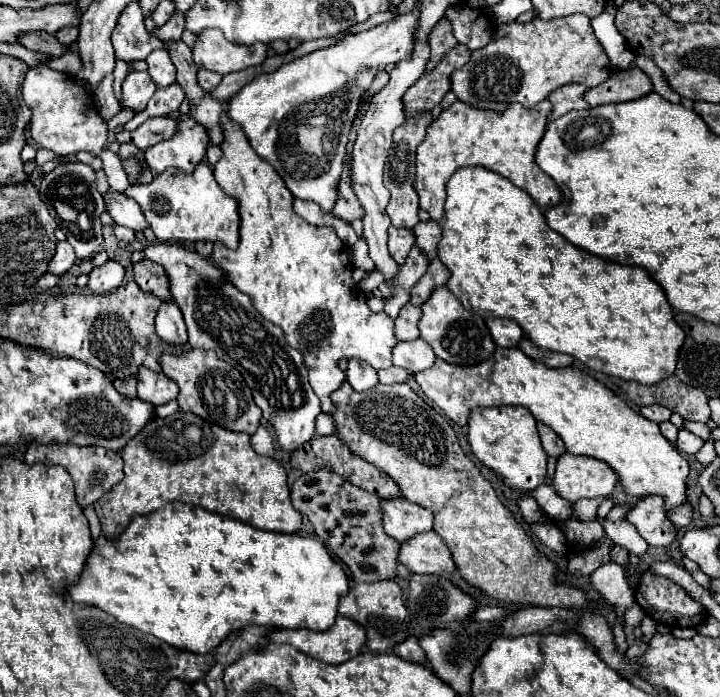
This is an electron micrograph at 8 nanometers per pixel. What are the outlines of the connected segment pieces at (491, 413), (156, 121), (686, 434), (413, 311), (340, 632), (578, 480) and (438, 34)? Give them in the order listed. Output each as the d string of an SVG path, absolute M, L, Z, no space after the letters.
M500 405L500 407L476 407L468 417L468 445L474 457L498 473L502 483L518 493L534 491L546 481L546 461L548 455L542 449L536 419L526 407L520 405Z
M152 117L144 121L138 129L134 131L122 131L116 135L118 143L132 143L138 149L148 149L164 139L170 139L176 133L176 121L168 117Z
M680 429L678 431L678 441L676 441L676 449L680 453L686 453L686 455L694 455L702 449L704 441L700 437L696 437L694 433L690 433L688 429Z
M411 303L402 307L400 315L394 319L394 335L398 341L410 341L418 337L418 315L422 315L420 307L414 307Z
M338 615L336 623L326 631L318 633L310 629L280 629L272 631L268 639L292 643L296 649L318 661L338 665L356 657L366 647L366 629L352 619Z
M564 453L556 461L556 475L552 487L560 497L576 503L584 497L608 497L618 481L616 471L594 457Z
M444 19L436 23L436 27L432 29L430 33L430 61L426 63L426 71L432 71L440 61L442 57L456 47L456 39L450 31L450 23L446 23Z

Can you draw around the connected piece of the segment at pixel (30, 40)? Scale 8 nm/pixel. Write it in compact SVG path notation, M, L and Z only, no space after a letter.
M46 31L22 33L22 35L18 35L18 43L22 43L30 51L40 51L40 53L52 55L52 57L60 57L66 51L66 45L58 43L58 39L54 39L54 35L50 35Z

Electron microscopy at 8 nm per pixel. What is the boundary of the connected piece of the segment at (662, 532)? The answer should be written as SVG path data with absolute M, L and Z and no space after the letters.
M648 495L648 497L640 499L634 505L634 509L628 513L626 519L632 525L636 525L638 533L648 541L648 545L666 547L678 535L678 529L668 519L668 511L664 507L664 497L660 497L660 495Z

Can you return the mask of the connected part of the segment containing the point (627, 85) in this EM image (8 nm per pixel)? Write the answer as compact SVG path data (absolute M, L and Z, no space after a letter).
M620 69L614 75L610 75L604 83L592 87L586 91L586 101L590 107L608 105L608 103L624 103L624 101L636 101L652 91L650 77L638 69Z

